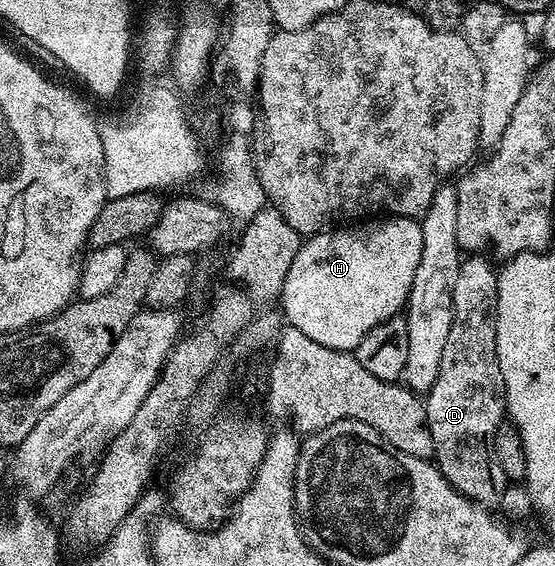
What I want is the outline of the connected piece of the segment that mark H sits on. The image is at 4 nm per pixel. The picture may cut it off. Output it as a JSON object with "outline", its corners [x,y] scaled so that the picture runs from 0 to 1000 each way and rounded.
{"outline":[[[697,382],[643,401],[602,401],[553,417],[539,431],[533,458],[526,458],[526,472],[519,472],[519,486],[508,502],[505,541],[523,565],[517,567],[521,580],[548,585],[555,599],[569,599],[569,606],[584,606],[584,613],[636,620],[670,578],[692,571],[692,564],[719,558],[733,544],[760,442],[759,401],[742,383]]]}

